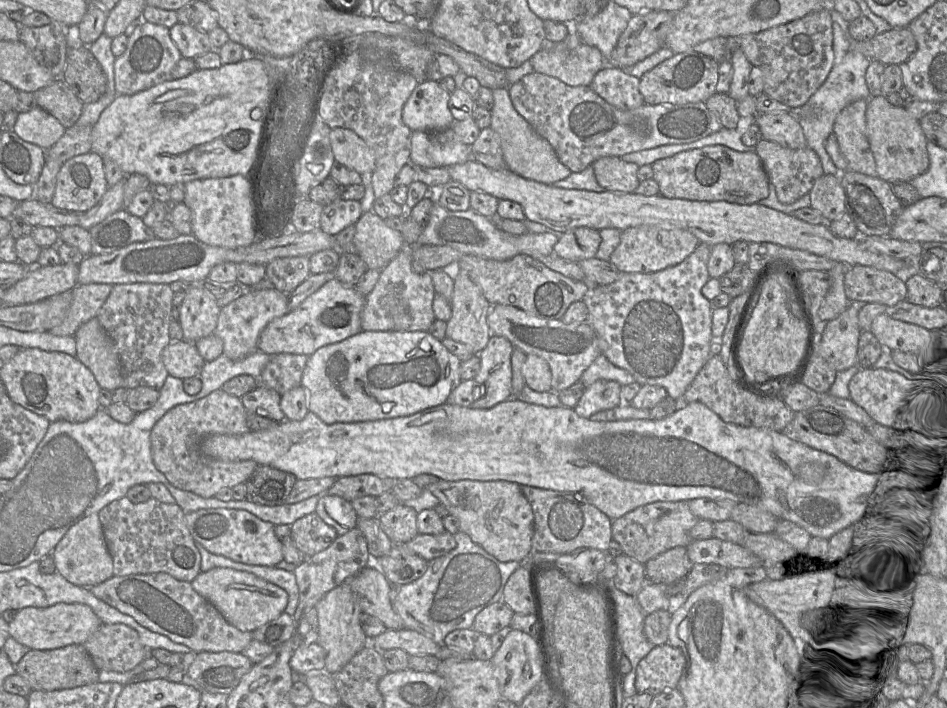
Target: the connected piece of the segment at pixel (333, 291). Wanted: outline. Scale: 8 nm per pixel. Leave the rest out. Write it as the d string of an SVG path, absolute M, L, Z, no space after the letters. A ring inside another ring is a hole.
M336 278L326 282L307 297L298 307L273 319L261 332L257 349L269 355L280 353L310 356L322 346L342 341L359 333L365 296L354 287L342 284Z

